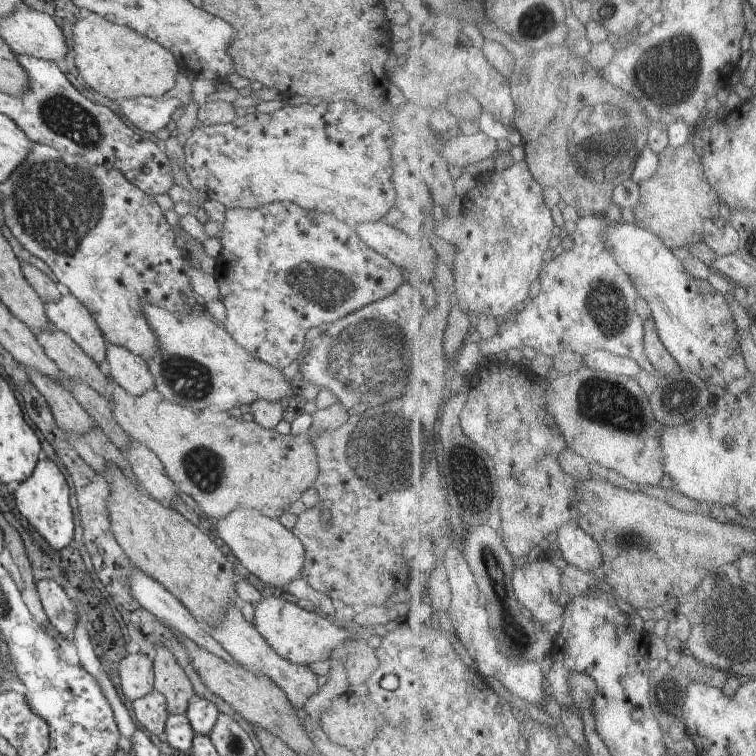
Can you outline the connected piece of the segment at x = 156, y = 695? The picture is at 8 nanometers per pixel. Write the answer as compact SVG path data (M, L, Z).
M154 689L147 696L132 701L132 708L138 726L143 726L157 737L165 732L165 723L170 715L164 696L160 692Z

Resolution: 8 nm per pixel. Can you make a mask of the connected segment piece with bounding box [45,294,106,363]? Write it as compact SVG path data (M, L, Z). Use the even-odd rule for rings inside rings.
M72 294L62 296L59 301L46 301L45 314L52 327L64 332L95 363L105 360L106 342L91 313Z

